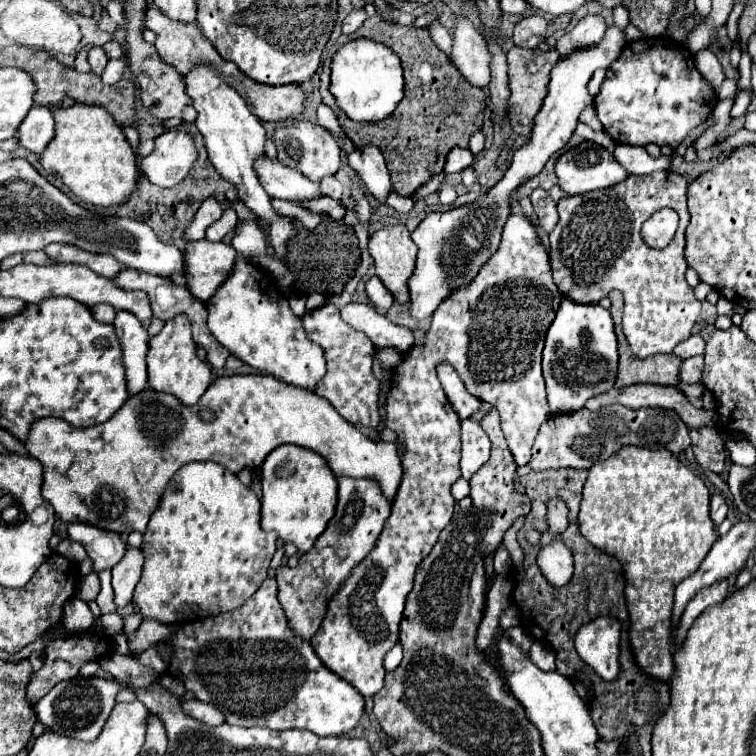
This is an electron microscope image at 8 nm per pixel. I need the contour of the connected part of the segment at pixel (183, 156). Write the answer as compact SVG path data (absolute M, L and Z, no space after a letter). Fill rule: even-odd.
M177 127L155 139L153 153L141 159L139 169L159 187L175 187L189 175L195 161L197 145L193 135L187 129Z

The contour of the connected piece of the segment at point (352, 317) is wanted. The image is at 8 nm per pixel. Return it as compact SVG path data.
M349 303L339 311L341 319L353 329L363 331L375 343L375 347L399 347L403 351L409 351L413 347L411 329L393 323L387 315L381 315L373 305Z

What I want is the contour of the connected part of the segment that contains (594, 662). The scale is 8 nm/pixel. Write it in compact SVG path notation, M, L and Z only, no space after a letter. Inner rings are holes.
M597 617L587 627L581 627L575 637L575 649L579 657L605 681L615 681L621 671L619 663L619 639L621 639L621 623L609 617Z

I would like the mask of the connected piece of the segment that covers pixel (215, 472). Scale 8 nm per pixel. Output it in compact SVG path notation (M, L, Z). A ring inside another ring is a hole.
M195 461L181 467L167 485L161 505L151 515L149 527L143 535L141 551L145 555L145 565L133 593L133 605L139 607L143 619L179 623L195 615L197 621L243 605L265 581L267 561L273 559L277 549L277 535L273 531L265 533L259 527L259 507L261 503L255 491L243 485L237 475L219 463Z

